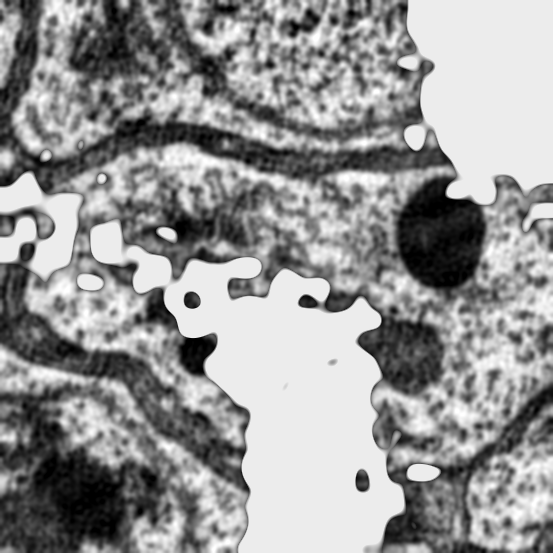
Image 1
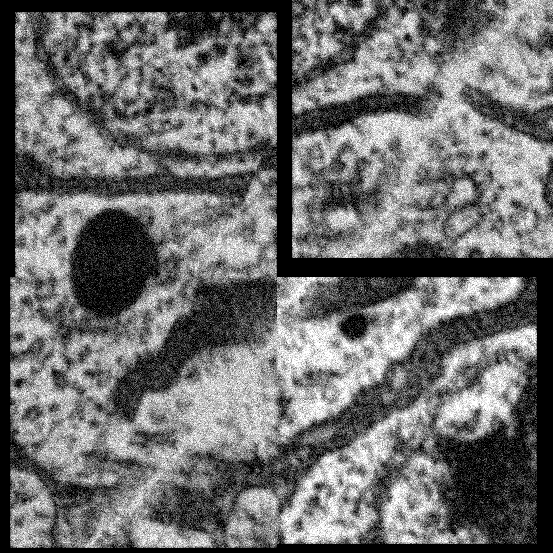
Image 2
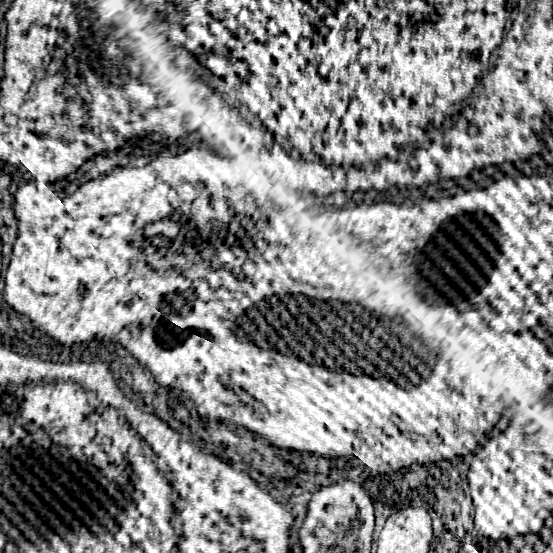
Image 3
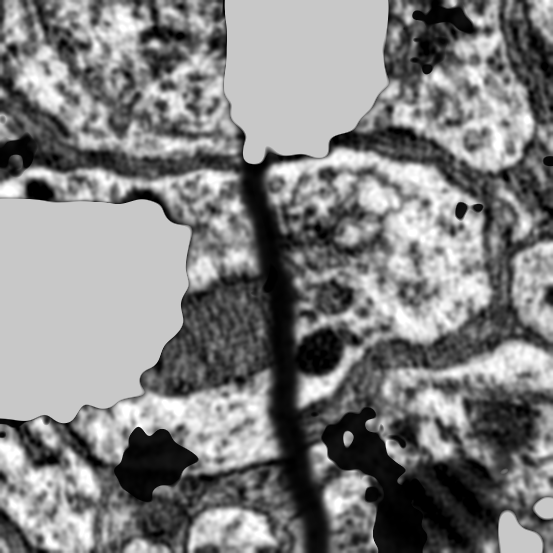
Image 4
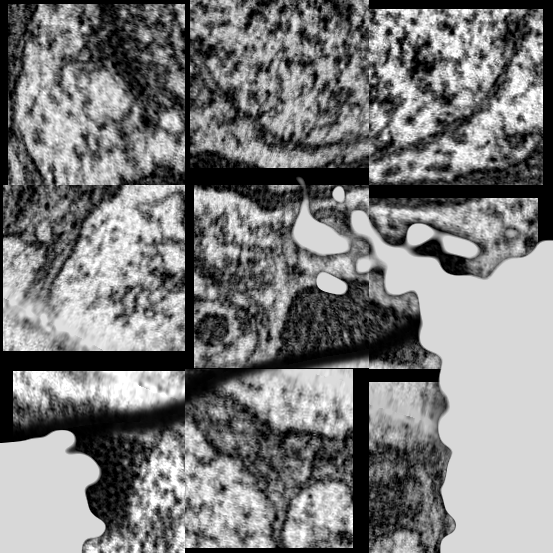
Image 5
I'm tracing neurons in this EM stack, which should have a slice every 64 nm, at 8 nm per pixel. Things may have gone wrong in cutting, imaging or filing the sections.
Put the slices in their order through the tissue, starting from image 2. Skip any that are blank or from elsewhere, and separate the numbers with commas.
2, 1, 3, 4, 5

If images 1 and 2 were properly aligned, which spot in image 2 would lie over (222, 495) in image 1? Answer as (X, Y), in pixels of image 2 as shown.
(337, 464)

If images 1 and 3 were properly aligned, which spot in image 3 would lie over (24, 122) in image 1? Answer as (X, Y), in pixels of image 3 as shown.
(9, 134)

